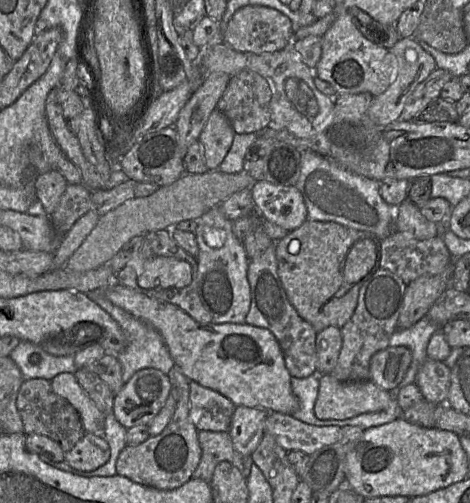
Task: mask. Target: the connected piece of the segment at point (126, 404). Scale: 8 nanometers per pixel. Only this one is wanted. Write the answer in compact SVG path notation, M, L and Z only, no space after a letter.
M153 368L135 372L114 395L113 413L126 429L149 425L171 393L166 374Z

